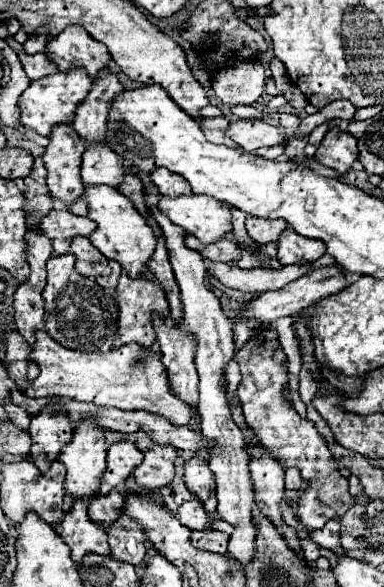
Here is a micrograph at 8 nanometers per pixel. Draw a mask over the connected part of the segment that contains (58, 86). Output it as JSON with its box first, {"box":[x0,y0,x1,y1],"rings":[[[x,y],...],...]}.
{"box":[18,67,90,137],"rings":[[[74,67],[70,71],[58,71],[58,73],[42,77],[42,79],[30,81],[28,89],[18,99],[20,123],[24,127],[34,129],[40,135],[48,137],[50,129],[56,123],[72,123],[74,121],[74,107],[86,97],[86,91],[90,91],[90,77],[82,67]]]}

